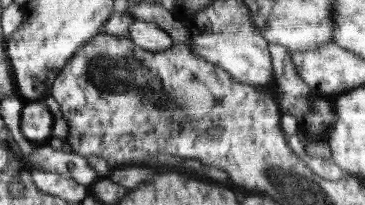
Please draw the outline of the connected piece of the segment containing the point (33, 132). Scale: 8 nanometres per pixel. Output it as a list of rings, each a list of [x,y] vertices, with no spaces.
[[[38,101],[24,103],[19,126],[26,140],[35,144],[44,144],[52,135],[52,125],[54,117],[44,105],[38,105]]]

